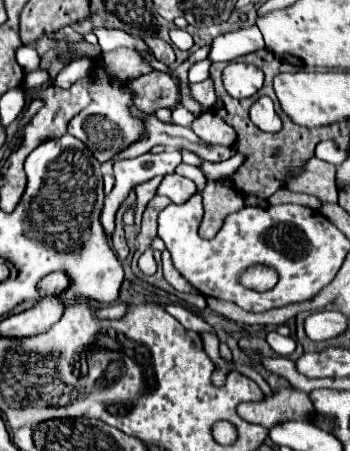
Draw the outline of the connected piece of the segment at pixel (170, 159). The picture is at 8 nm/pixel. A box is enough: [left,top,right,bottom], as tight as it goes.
[100,151,182,239]

